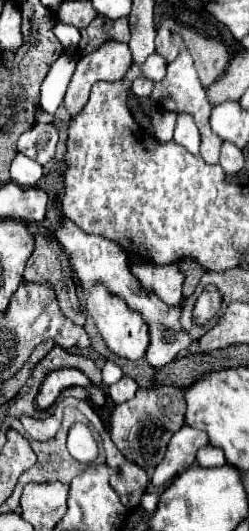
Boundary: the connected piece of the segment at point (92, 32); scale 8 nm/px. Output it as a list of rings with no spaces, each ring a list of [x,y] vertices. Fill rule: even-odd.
[[[98,16],[96,20],[90,22],[90,26],[82,28],[82,40],[76,48],[76,58],[84,58],[88,56],[88,52],[98,50],[106,40],[120,40],[120,42],[128,42],[130,40],[130,28],[128,28],[128,20],[108,20]]]

